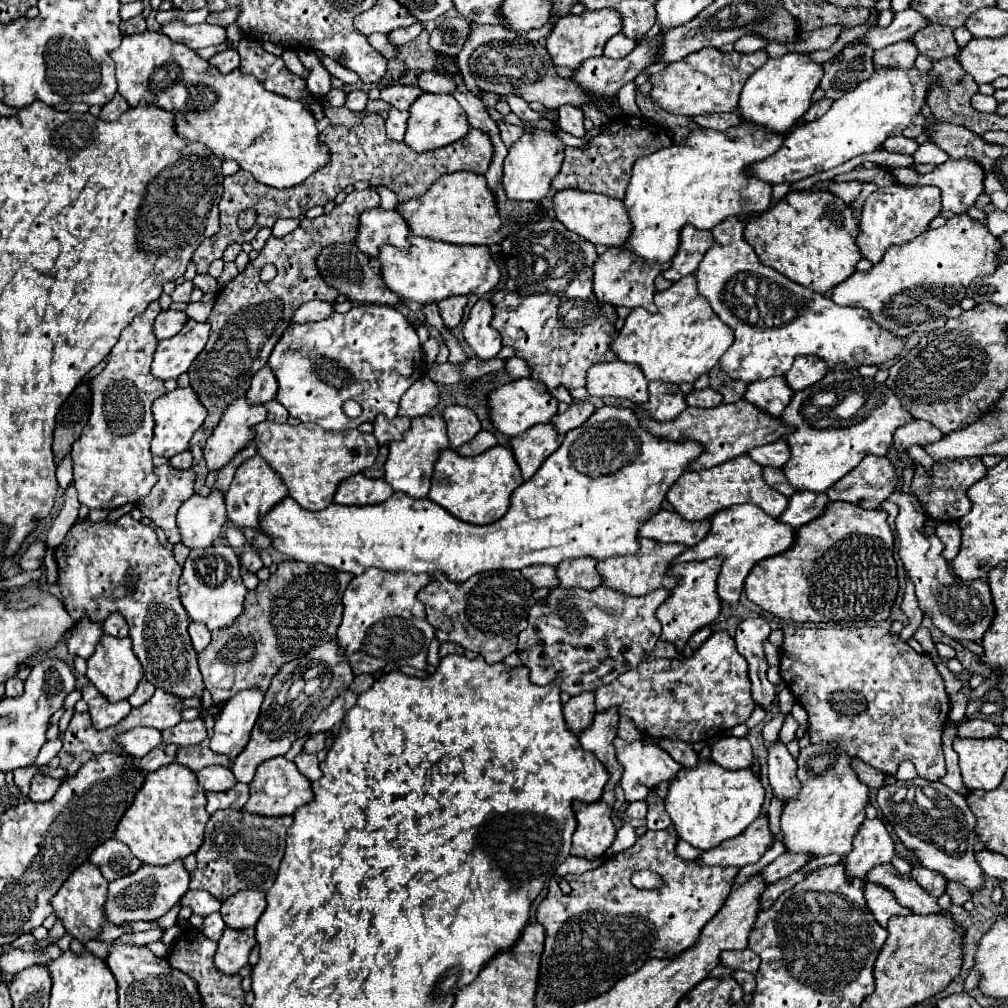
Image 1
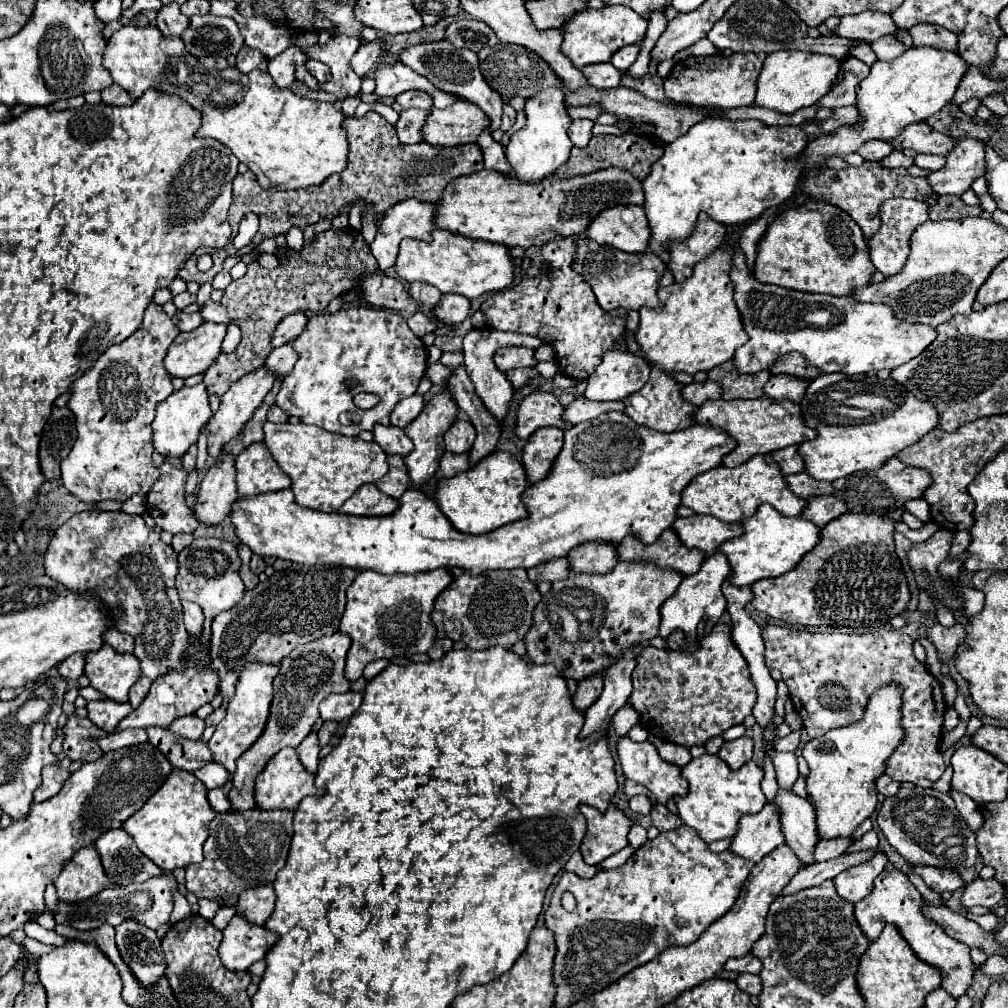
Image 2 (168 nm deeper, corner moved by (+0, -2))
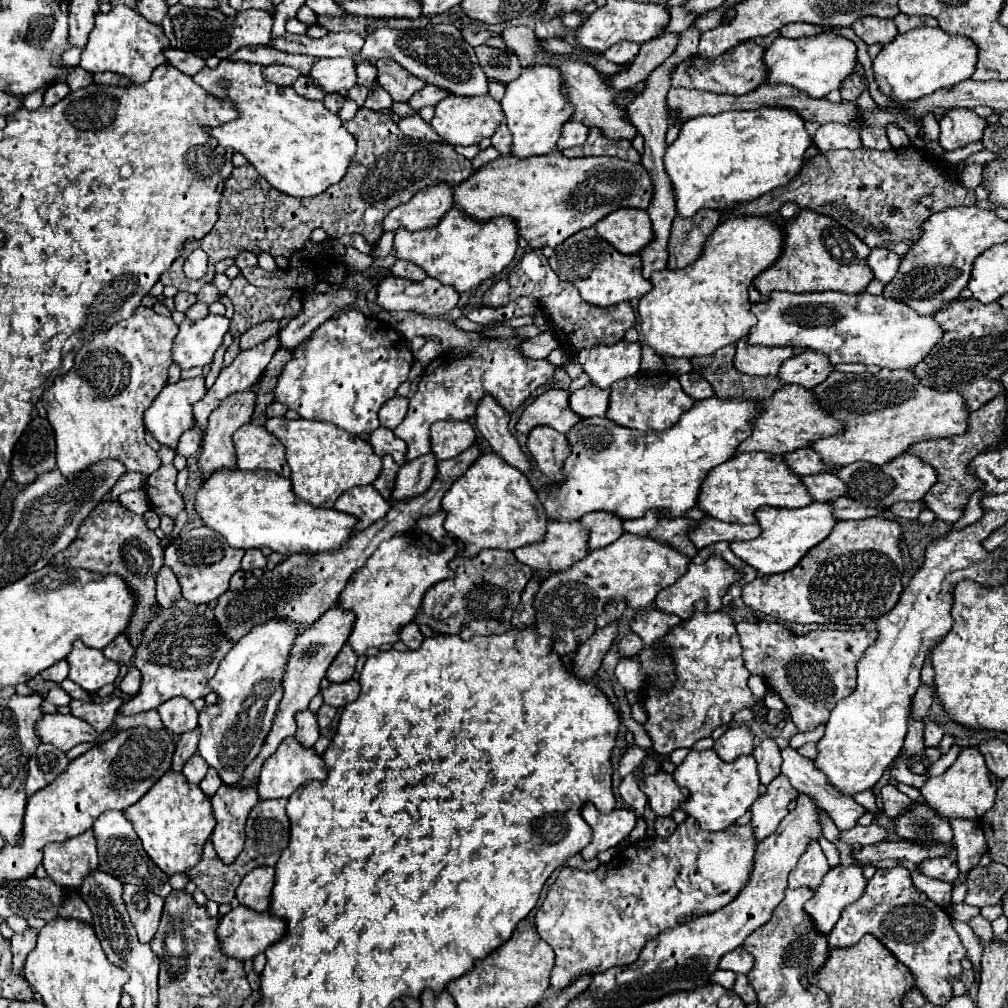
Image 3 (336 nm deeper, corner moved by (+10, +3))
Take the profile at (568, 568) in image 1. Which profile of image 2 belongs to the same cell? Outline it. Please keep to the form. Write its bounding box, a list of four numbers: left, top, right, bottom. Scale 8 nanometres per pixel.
[568,543,618,573]

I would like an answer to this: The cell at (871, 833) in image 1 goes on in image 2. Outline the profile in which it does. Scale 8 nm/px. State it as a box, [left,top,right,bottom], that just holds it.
[834,853,888,903]

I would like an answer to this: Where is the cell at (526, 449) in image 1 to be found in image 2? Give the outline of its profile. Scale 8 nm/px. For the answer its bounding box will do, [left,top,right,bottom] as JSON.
[522,427,564,483]

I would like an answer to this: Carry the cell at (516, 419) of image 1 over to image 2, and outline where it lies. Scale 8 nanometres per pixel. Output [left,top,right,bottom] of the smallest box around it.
[516,391,572,439]

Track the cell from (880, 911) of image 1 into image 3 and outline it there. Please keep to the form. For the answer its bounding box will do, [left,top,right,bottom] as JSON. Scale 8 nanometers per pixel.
[830,868,966,1006]

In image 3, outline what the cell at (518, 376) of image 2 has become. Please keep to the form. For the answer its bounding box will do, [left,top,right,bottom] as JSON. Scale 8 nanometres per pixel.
[394,338,554,462]

